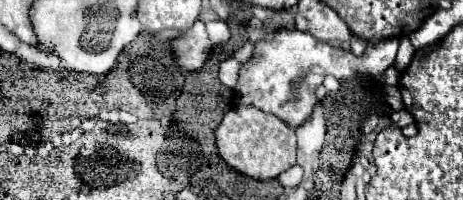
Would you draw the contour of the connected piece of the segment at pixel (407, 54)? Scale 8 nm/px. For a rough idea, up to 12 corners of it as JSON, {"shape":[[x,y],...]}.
{"shape":[[400,39],[396,65],[408,67],[412,59],[410,39]]}

